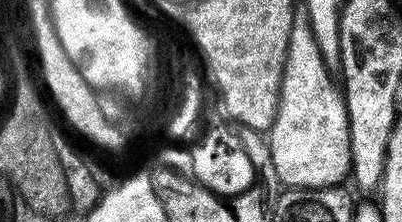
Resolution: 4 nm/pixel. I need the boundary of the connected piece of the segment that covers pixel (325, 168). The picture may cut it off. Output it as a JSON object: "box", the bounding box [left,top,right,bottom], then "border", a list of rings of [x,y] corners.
{"box":[268,21,350,190],"border":[[[295,21],[292,36],[288,40],[286,63],[282,73],[282,87],[278,93],[278,111],[268,131],[268,145],[274,177],[286,188],[315,190],[316,188],[339,185],[350,169],[350,121],[341,91],[329,76],[330,70],[322,58],[320,48],[305,21]]]}

